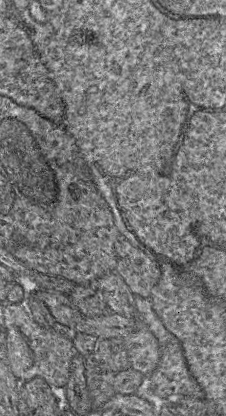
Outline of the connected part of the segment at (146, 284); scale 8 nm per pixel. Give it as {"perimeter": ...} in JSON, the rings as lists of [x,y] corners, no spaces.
{"perimeter":[[[123,237],[115,242],[114,250],[117,257],[116,272],[131,292],[135,296],[150,297],[152,288],[161,277],[158,262]]]}

